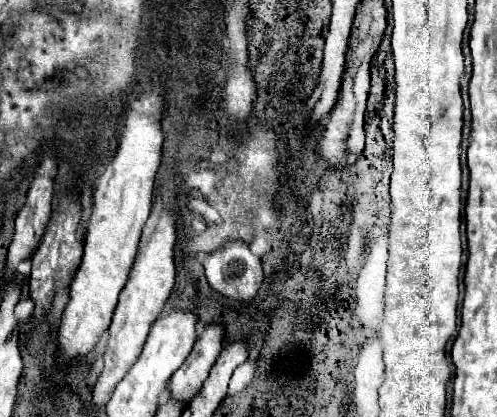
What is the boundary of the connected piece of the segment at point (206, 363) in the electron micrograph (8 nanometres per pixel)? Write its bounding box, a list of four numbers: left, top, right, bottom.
[169,326,223,400]

